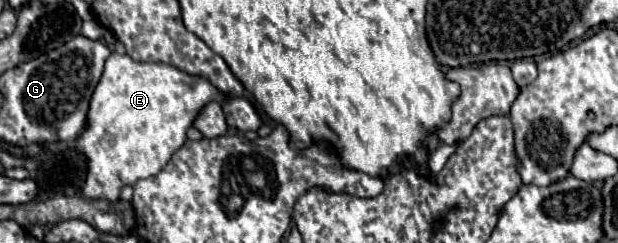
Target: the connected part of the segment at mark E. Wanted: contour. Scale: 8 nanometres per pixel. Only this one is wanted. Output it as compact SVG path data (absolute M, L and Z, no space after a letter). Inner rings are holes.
M113 52L91 96L87 126L75 140L75 150L87 158L87 176L81 194L91 200L119 200L121 188L139 178L155 176L175 150L187 140L185 132L197 112L211 100L225 100L205 78L185 74L169 64L135 62Z

